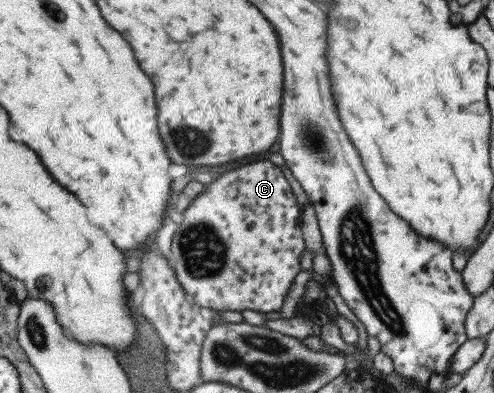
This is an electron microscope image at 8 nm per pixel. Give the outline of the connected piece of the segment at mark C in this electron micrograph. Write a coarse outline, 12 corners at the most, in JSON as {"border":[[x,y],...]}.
{"border":[[280,168],[182,211],[175,279],[205,312],[279,310],[306,249]]}

